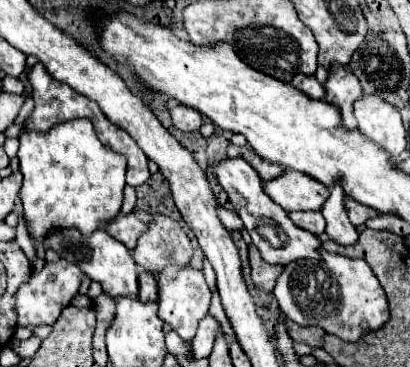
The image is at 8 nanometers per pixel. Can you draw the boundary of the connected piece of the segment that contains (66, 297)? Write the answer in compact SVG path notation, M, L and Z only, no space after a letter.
M59 260L55 264L45 264L41 272L33 272L31 280L19 288L17 298L17 326L35 328L41 324L55 324L61 310L71 304L71 298L77 294L81 284L81 270L67 260Z

